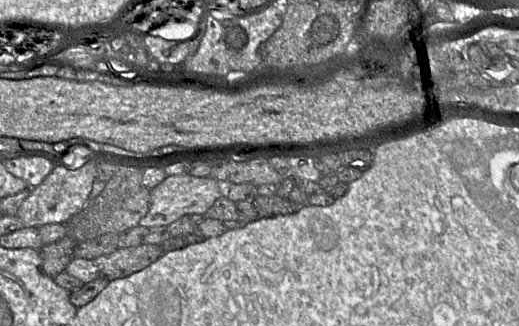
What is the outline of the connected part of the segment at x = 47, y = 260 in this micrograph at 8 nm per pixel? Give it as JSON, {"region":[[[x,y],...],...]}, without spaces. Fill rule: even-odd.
{"region":[[[68,236],[56,242],[43,245],[39,249],[42,259],[42,272],[53,279],[65,271],[68,264],[74,258],[75,245],[76,242]]]}

